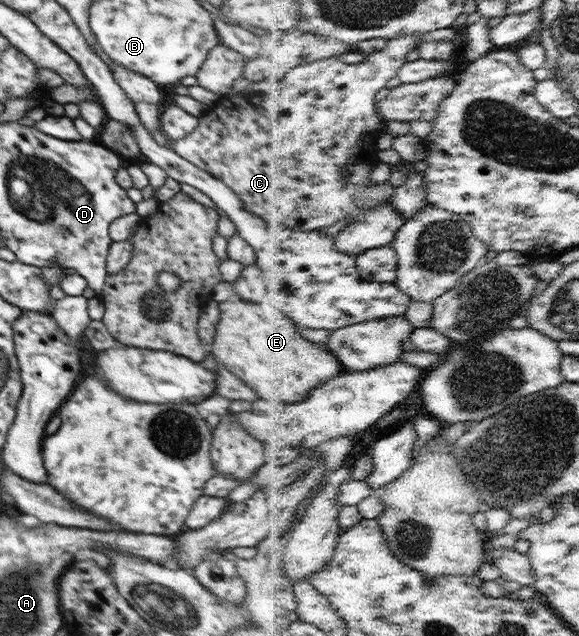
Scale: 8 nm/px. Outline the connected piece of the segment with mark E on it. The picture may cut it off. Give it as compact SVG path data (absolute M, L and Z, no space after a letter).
M232 298L219 303L220 319L211 345L212 355L222 361L259 399L298 403L308 400L314 388L343 373L344 365L332 351L308 341L301 327L286 312L266 302Z

